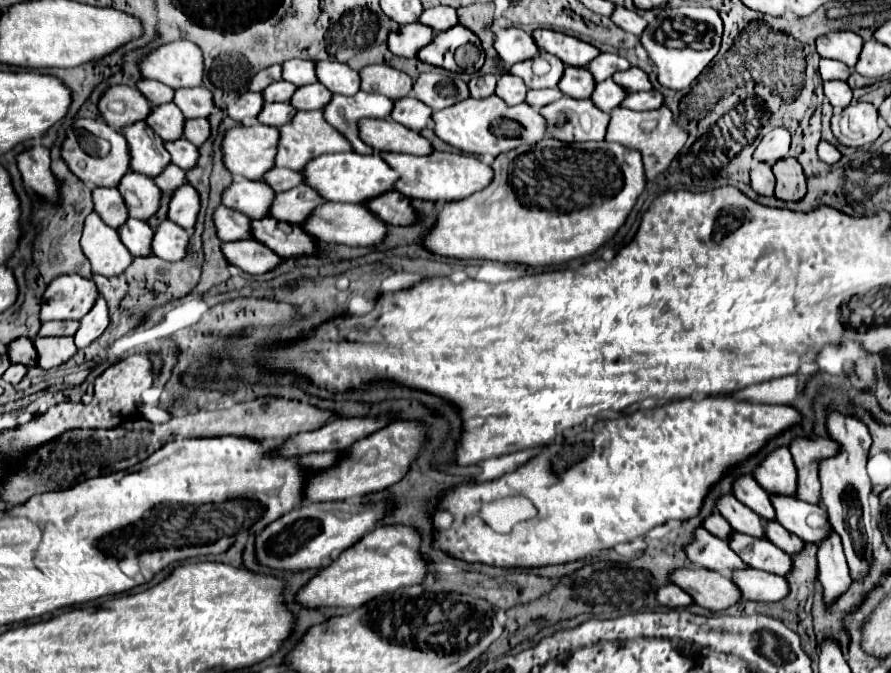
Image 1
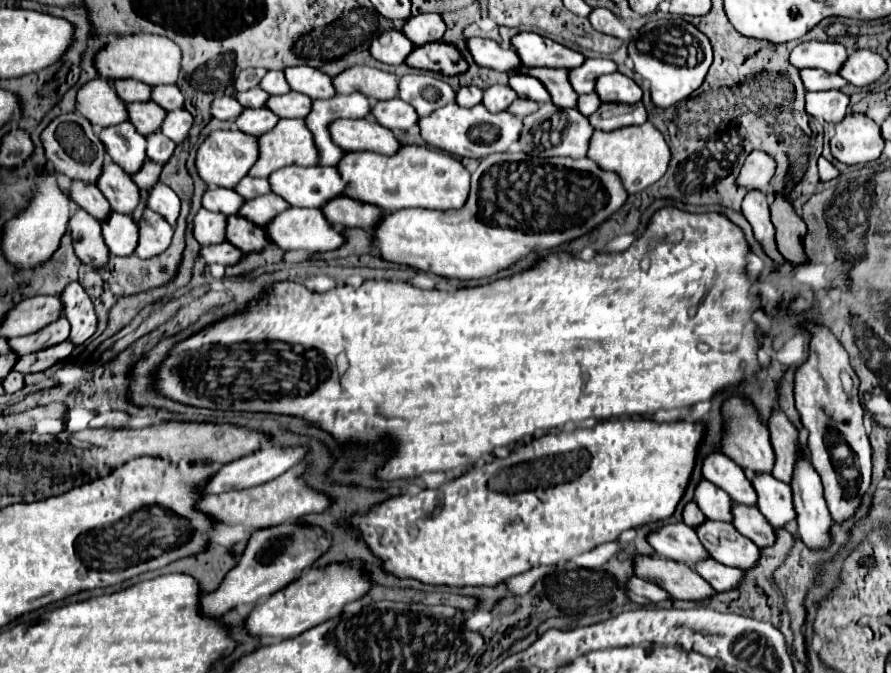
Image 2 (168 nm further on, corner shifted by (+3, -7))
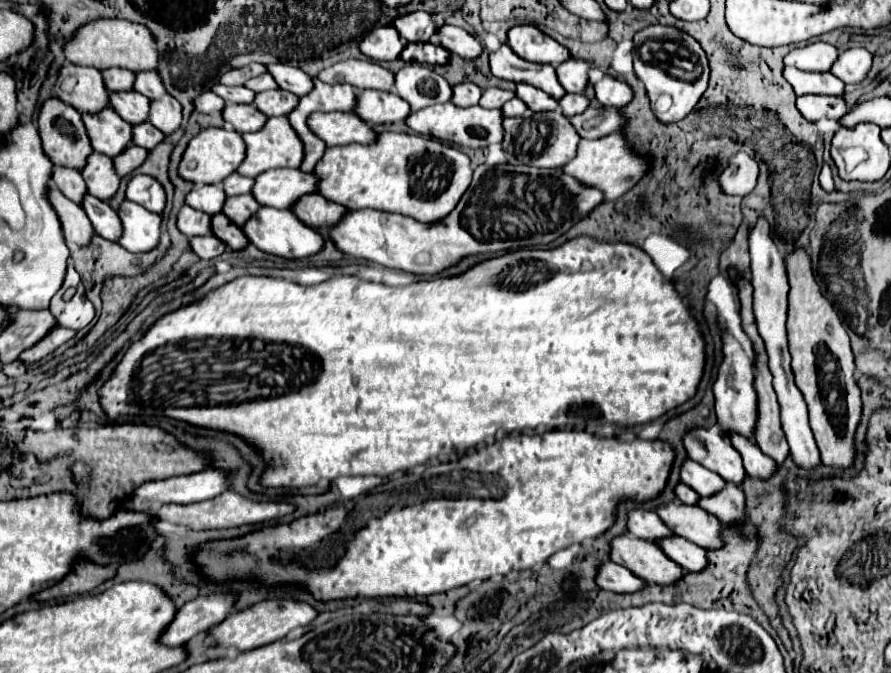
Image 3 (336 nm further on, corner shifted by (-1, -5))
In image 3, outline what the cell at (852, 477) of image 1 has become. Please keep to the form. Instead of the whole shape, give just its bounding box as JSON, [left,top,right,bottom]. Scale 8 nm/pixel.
[786,248,862,468]

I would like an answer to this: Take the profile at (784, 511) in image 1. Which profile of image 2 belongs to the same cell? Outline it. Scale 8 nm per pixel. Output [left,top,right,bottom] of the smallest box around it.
[752,474,796,530]

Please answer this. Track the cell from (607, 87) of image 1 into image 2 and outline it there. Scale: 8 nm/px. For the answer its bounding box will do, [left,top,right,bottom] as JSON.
[578,92,602,116]

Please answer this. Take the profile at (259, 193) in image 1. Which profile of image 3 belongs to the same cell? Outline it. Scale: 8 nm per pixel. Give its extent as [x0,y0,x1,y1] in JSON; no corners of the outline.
[186,186,226,216]

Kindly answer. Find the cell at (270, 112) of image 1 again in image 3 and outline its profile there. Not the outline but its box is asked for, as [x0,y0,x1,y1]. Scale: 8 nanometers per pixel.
[222,104,266,134]

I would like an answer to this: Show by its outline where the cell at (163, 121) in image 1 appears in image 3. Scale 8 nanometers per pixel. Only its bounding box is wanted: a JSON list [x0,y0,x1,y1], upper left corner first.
[110,90,150,124]

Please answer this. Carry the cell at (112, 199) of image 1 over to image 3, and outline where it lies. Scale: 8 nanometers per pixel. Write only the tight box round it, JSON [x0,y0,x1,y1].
[52,166,86,204]

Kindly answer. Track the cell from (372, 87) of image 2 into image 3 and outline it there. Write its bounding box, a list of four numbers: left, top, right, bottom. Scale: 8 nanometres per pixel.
[318,60,394,90]

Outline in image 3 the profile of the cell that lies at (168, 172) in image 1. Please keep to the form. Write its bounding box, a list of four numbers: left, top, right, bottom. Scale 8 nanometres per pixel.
[114,144,148,176]

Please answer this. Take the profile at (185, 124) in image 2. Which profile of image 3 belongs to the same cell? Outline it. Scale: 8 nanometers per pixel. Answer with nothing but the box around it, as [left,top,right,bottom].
[148,96,182,134]

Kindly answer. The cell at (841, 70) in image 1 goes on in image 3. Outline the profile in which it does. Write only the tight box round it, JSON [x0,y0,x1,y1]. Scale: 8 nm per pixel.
[782,66,844,96]

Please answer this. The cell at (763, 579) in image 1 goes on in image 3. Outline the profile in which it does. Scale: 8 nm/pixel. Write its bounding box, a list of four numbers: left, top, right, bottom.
[656,534,708,572]

